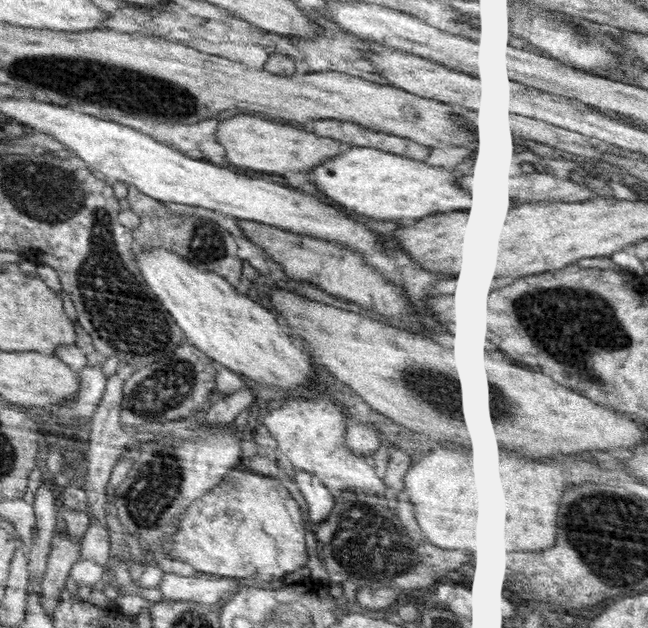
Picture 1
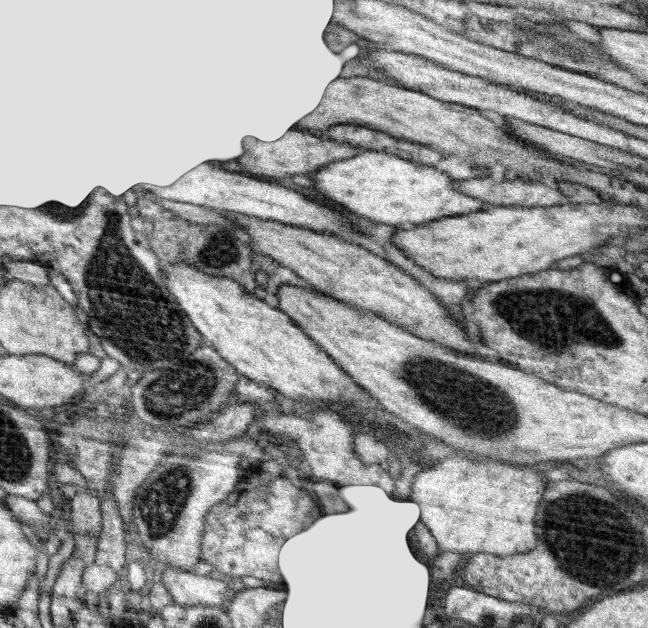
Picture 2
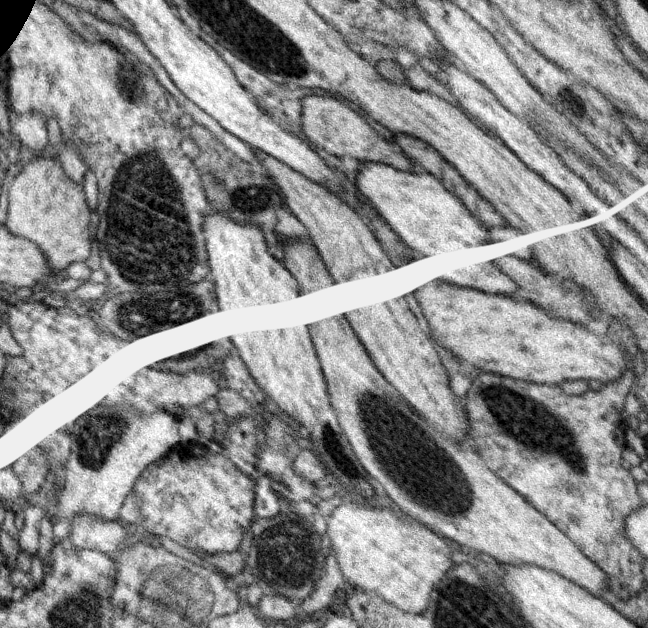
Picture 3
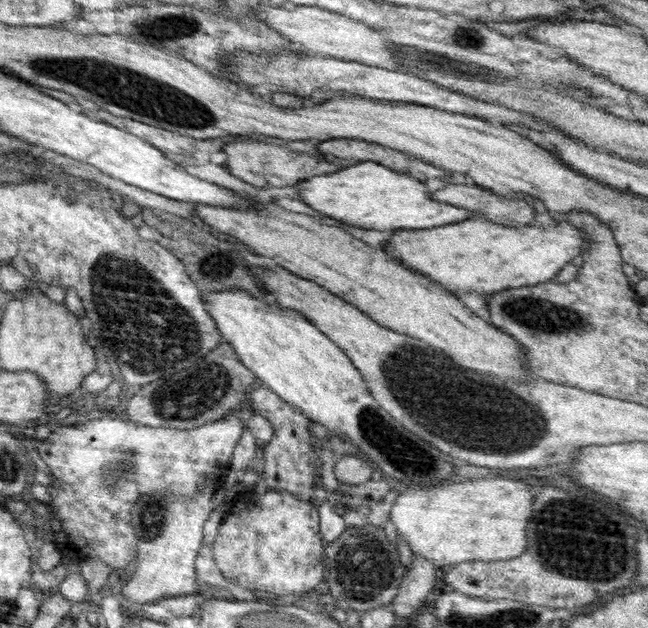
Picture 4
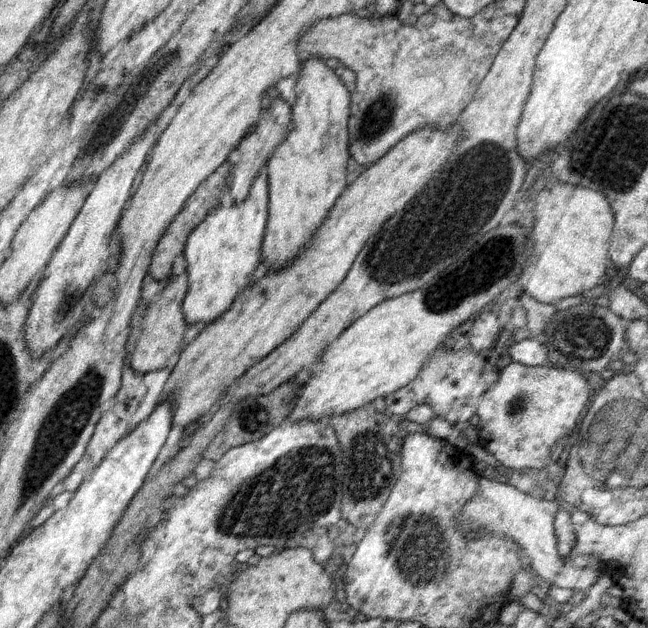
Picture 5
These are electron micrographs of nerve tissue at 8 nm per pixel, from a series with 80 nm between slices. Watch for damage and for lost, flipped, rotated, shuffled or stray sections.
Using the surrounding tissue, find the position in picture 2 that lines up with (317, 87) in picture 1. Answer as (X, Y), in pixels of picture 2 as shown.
(340, 87)

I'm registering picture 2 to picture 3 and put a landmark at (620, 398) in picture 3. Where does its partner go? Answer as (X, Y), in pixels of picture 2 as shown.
(610, 255)

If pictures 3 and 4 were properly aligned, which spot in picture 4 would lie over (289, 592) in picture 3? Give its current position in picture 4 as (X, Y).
(383, 596)

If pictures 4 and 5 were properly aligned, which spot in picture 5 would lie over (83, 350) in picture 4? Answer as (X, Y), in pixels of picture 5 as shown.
(283, 556)

